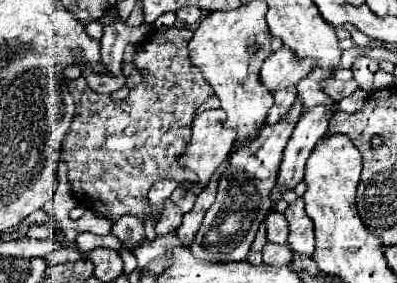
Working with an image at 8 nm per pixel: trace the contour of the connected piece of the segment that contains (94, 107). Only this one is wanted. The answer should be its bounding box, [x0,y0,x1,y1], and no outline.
[63,27,213,223]

